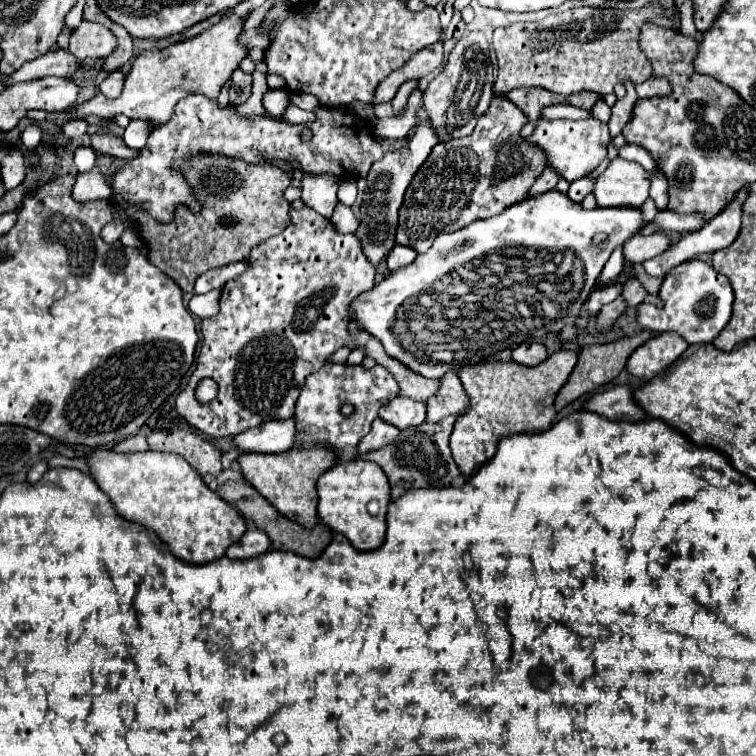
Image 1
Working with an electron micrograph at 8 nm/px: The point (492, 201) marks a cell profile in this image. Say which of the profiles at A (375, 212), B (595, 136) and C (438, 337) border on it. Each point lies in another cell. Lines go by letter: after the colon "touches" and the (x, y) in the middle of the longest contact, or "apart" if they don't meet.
A: touches (406, 190)
B: touches (539, 148)
C: touches (470, 223)

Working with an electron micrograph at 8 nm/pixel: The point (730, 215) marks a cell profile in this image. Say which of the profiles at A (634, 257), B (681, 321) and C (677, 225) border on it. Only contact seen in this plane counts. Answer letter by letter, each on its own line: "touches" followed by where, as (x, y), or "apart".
A: touches (658, 254)
B: touches (681, 263)
C: touches (695, 229)

